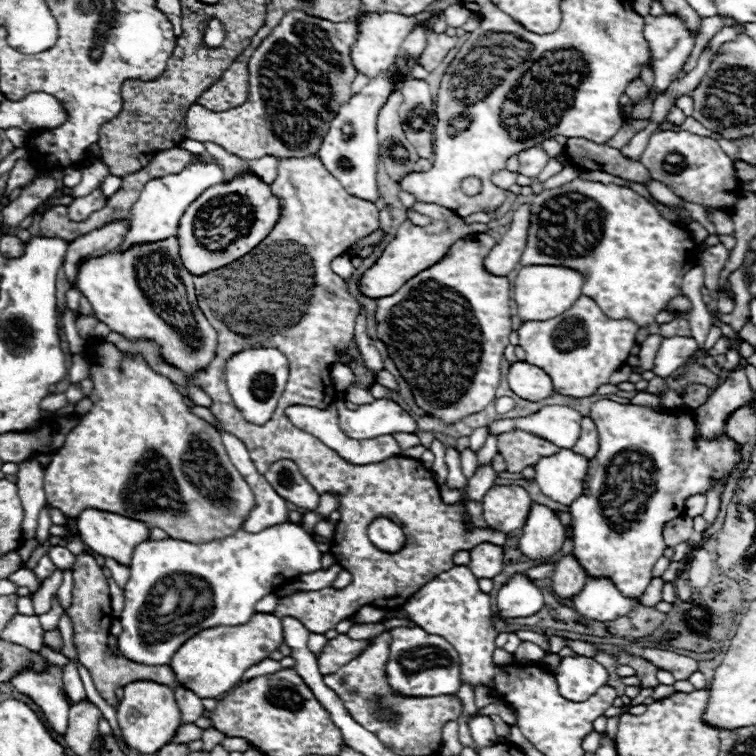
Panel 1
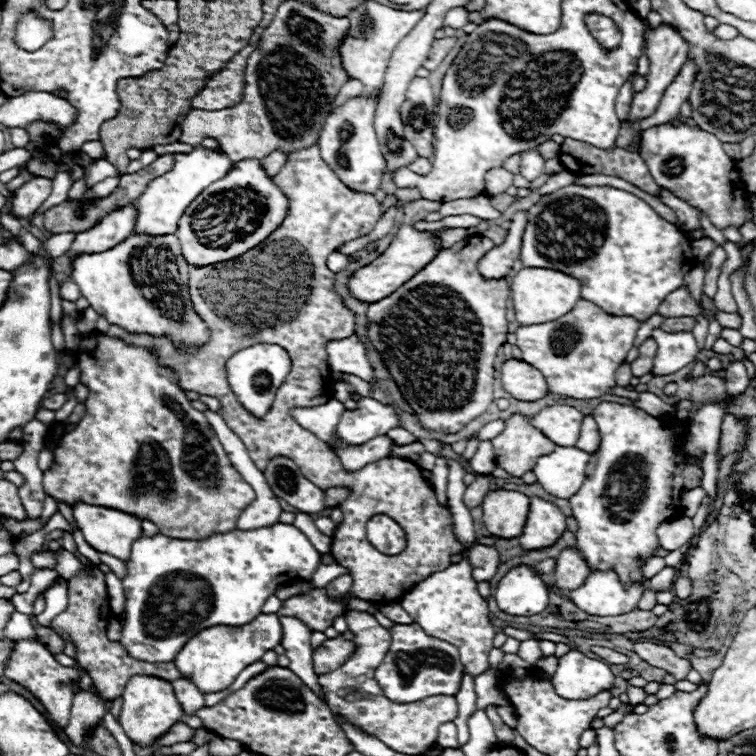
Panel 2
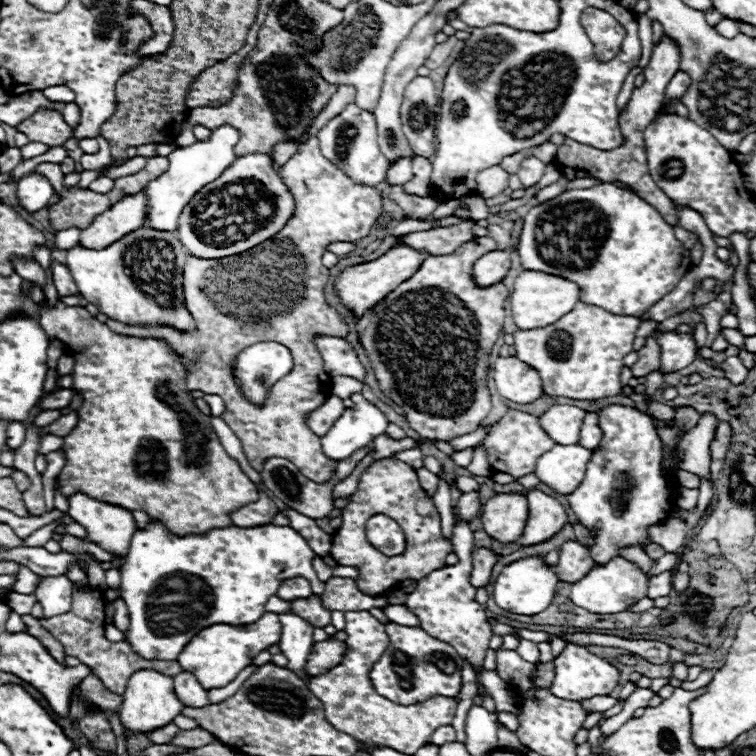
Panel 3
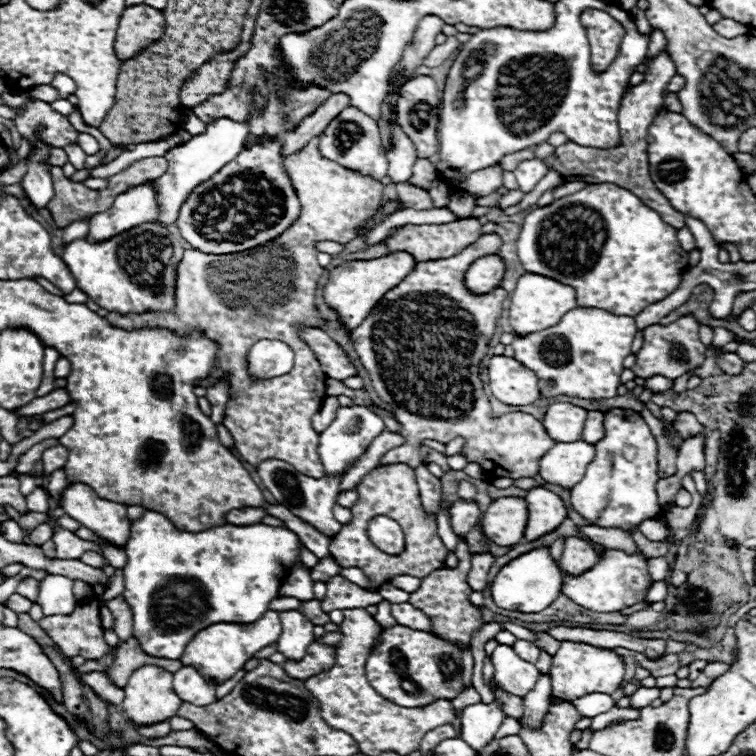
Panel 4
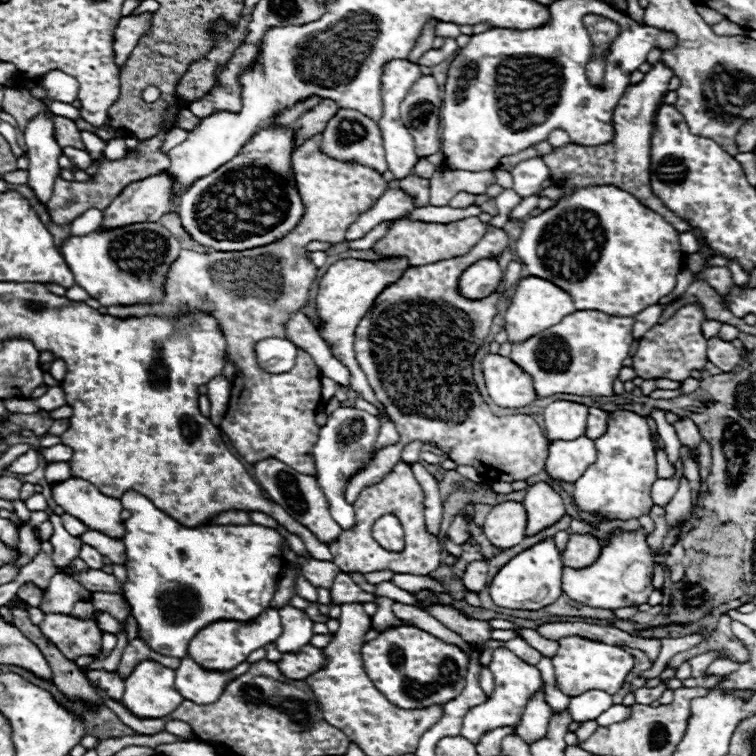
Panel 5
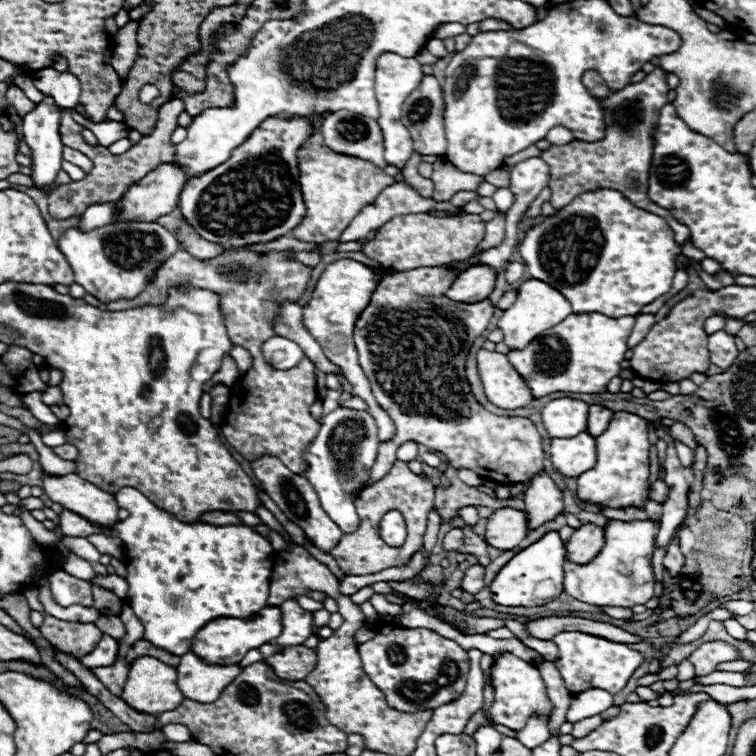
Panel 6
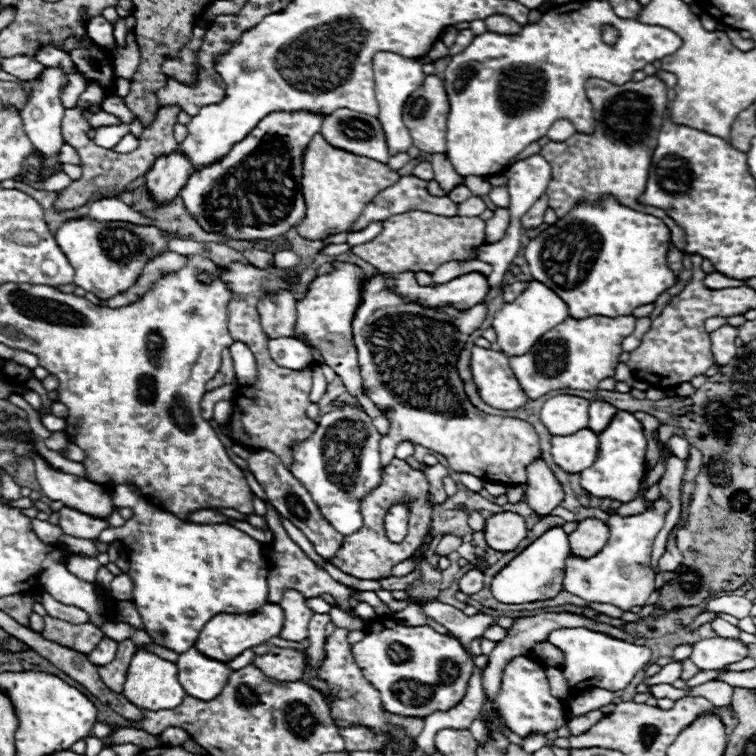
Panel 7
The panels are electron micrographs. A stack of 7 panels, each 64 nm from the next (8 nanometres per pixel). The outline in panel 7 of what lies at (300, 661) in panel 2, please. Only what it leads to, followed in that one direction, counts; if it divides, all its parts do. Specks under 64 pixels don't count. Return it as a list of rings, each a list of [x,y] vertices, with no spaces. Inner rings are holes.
[[[286,592],[280,606],[284,610],[284,628],[280,632],[280,638],[290,642],[302,642],[308,636],[308,622],[314,614],[306,606],[306,598],[300,592]]]

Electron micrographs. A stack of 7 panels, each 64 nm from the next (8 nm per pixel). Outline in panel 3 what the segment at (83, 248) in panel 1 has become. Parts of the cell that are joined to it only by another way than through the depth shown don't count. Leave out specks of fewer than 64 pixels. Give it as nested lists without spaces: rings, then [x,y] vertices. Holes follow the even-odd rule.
[[[136,194],[120,200],[104,214],[96,216],[94,222],[80,232],[78,244],[84,248],[100,250],[116,240],[124,238],[126,234],[134,232],[142,226],[146,214],[146,194]]]

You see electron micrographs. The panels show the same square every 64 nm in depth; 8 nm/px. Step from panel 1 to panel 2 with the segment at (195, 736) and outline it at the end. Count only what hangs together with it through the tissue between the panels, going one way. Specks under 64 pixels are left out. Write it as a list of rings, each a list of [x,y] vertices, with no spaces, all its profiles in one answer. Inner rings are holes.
[[[180,722],[168,734],[164,734],[164,738],[160,738],[158,746],[172,746],[172,744],[178,744],[178,742],[188,742],[188,740],[194,738],[194,734],[196,734],[194,728]]]

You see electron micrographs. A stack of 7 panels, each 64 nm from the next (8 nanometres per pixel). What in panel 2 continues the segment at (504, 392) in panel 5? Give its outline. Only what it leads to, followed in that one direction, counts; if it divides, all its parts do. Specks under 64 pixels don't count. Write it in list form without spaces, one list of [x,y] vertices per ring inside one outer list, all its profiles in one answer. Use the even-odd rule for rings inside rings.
[[[522,360],[504,362],[500,370],[500,380],[504,390],[516,400],[536,402],[548,394],[548,384],[542,372]]]

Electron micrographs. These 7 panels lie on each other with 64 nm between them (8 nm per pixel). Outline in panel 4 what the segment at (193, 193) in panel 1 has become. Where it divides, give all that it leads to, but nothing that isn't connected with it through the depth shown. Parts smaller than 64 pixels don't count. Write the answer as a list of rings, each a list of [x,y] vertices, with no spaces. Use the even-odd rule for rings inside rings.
[[[220,118],[220,122],[208,124],[206,132],[200,136],[192,136],[190,142],[180,144],[172,150],[166,152],[166,160],[168,160],[168,170],[166,174],[162,174],[160,178],[154,180],[154,190],[156,190],[156,202],[158,202],[158,218],[156,224],[162,226],[170,226],[176,222],[180,206],[184,204],[184,200],[188,198],[188,194],[204,180],[212,178],[214,174],[218,174],[228,162],[232,162],[240,150],[244,148],[244,142],[248,138],[248,126],[246,124],[238,124],[232,122],[228,118]]]

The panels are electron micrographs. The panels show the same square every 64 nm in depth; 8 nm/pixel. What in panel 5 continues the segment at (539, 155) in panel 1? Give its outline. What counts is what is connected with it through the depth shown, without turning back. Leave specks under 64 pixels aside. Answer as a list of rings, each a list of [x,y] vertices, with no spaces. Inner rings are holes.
[[[530,158],[530,160],[524,160],[520,164],[514,166],[512,170],[512,178],[514,178],[514,190],[526,198],[526,196],[532,196],[534,192],[538,192],[540,184],[550,176],[548,172],[548,166],[544,164],[542,158]]]

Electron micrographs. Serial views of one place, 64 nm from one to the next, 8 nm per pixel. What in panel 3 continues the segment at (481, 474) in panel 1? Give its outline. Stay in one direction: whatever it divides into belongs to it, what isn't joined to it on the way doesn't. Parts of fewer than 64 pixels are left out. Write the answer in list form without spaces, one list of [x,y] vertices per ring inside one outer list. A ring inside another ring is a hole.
[[[474,490],[474,492],[468,492],[468,494],[460,496],[456,514],[462,516],[464,520],[472,520],[480,512],[480,506],[482,506],[482,502],[480,502],[480,490]]]

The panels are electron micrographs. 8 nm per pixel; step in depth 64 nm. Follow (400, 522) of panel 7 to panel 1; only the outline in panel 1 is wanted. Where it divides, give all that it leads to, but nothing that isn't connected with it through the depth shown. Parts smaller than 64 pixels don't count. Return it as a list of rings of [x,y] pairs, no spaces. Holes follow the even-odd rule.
[[[376,518],[368,526],[368,536],[380,550],[396,552],[404,546],[404,534],[402,534],[400,526],[396,526],[388,518]]]

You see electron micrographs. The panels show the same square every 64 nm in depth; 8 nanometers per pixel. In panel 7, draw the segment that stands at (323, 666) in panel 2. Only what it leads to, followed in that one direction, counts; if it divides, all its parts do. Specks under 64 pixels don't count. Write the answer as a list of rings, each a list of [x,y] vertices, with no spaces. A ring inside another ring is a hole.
[[[272,646],[268,654],[256,656],[256,666],[264,670],[270,678],[276,680],[288,680],[296,682],[302,680],[304,670],[306,670],[306,652],[304,650],[294,650],[294,648],[276,648]]]

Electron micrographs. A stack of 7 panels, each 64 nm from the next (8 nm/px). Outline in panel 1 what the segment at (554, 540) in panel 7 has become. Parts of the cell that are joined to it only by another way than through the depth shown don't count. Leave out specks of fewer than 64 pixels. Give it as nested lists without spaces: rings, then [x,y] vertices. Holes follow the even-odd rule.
[[[516,574],[510,582],[500,588],[496,606],[498,616],[502,618],[532,616],[544,606],[544,598],[542,592],[524,574]]]

